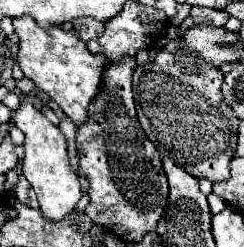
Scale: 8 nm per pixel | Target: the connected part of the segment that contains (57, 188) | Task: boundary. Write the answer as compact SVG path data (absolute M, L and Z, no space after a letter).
M22 103L20 109L16 111L16 127L20 127L26 135L24 139L24 161L22 161L22 175L30 181L32 189L36 191L38 203L40 203L40 211L42 217L50 219L50 221L60 221L66 215L70 215L76 207L76 203L82 197L80 191L80 183L76 173L70 169L68 165L68 151L66 151L66 139L62 135L62 131L52 125L42 111L34 109L32 103Z

